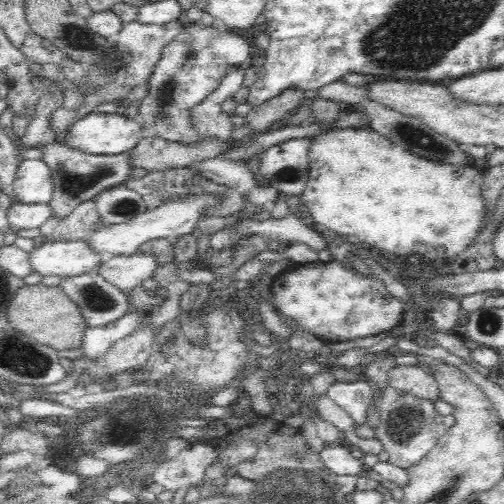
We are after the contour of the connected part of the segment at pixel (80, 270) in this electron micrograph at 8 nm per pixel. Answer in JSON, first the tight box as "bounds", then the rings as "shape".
{"bounds":[28,239,102,278],"shape":[[[84,239],[72,242],[48,240],[28,253],[32,272],[40,276],[66,278],[94,272],[102,261]]]}

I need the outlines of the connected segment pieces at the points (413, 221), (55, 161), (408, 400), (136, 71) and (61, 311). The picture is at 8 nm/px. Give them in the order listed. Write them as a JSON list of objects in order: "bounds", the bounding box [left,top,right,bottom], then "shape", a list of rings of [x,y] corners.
[{"bounds":[298,128,485,258],"shape":[[[338,128],[322,132],[310,139],[310,148],[308,148],[308,178],[306,178],[306,186],[304,186],[302,194],[298,196],[298,199],[300,199],[298,208],[303,210],[306,220],[312,227],[318,224],[318,226],[327,230],[331,235],[340,236],[343,239],[347,239],[349,236],[356,236],[358,240],[370,244],[374,250],[384,250],[384,252],[390,252],[390,254],[402,254],[402,256],[406,256],[406,254],[410,256],[417,249],[425,252],[436,250],[445,257],[453,258],[466,249],[468,242],[472,242],[472,238],[476,236],[476,232],[478,232],[478,228],[482,224],[485,201],[481,195],[480,186],[483,180],[483,170],[470,166],[456,167],[432,161],[414,162],[414,160],[408,160],[408,156],[412,156],[412,154],[398,145],[394,146],[390,140],[372,128]]]},{"bounds":[41,143,132,220],"shape":[[[59,143],[43,146],[41,152],[44,162],[49,166],[53,178],[53,194],[48,206],[50,206],[50,219],[62,220],[68,216],[76,206],[95,199],[105,190],[125,183],[132,178],[131,152],[126,150],[122,154],[95,155],[80,152],[68,145]]]},{"bounds":[369,384,447,470],"shape":[[[389,384],[384,386],[379,396],[377,387],[373,386],[372,390],[373,398],[369,407],[378,409],[380,415],[380,425],[375,430],[375,438],[390,455],[389,464],[406,470],[418,465],[447,432],[443,425],[443,416],[436,411],[435,404],[431,401],[398,391]]]},{"bounds":[115,23,164,89],"shape":[[[123,23],[115,41],[132,53],[127,70],[121,77],[124,89],[133,89],[148,82],[161,60],[164,45],[164,27],[157,24]]]},{"bounds":[6,283,87,353],"shape":[[[41,283],[24,285],[16,290],[16,294],[8,302],[6,320],[7,324],[12,326],[17,333],[26,335],[58,353],[61,350],[78,348],[87,329],[87,323],[76,303],[68,299],[60,291],[60,287],[46,287]]]}]

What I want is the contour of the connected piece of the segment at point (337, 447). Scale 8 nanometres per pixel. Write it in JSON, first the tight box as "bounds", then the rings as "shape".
{"bounds":[319,443,366,477],"shape":[[[335,443],[324,447],[319,454],[325,469],[336,477],[365,474],[366,468],[363,460],[353,458],[350,449],[342,444]]]}

